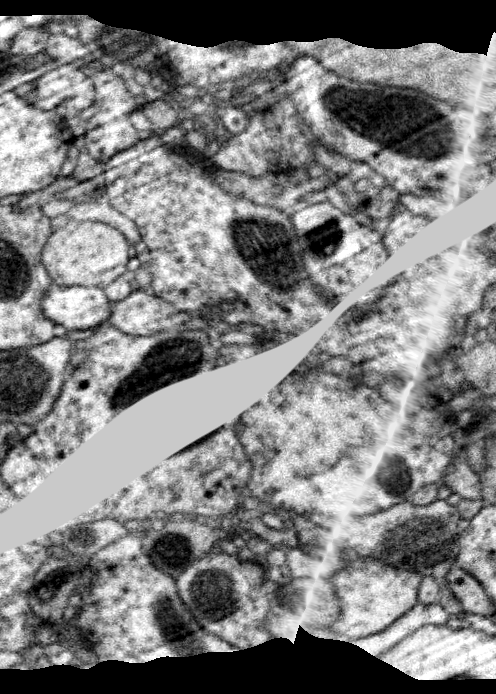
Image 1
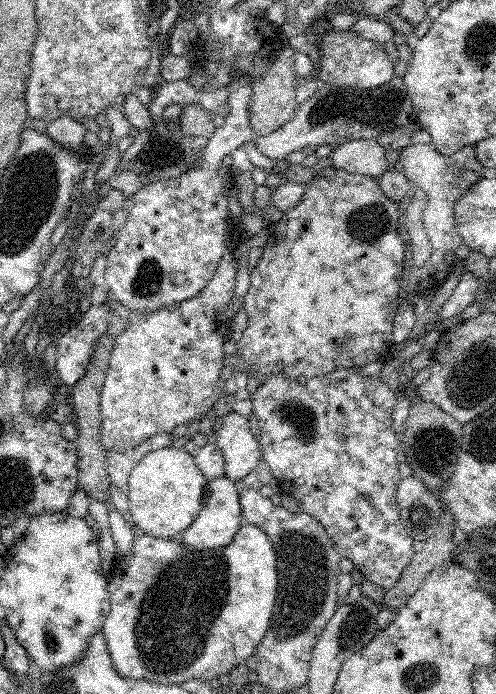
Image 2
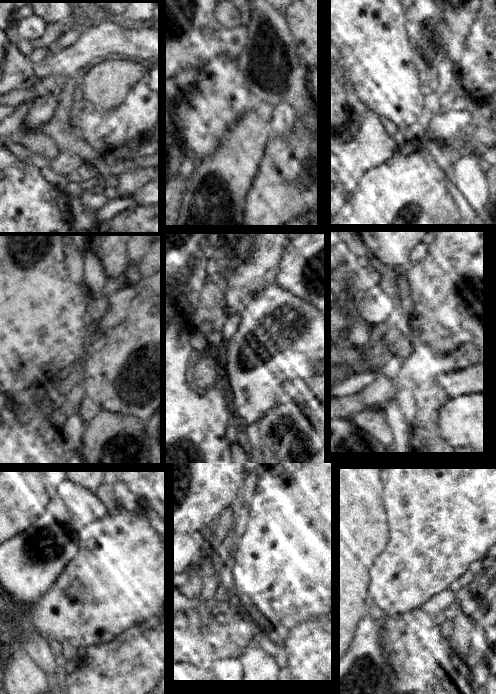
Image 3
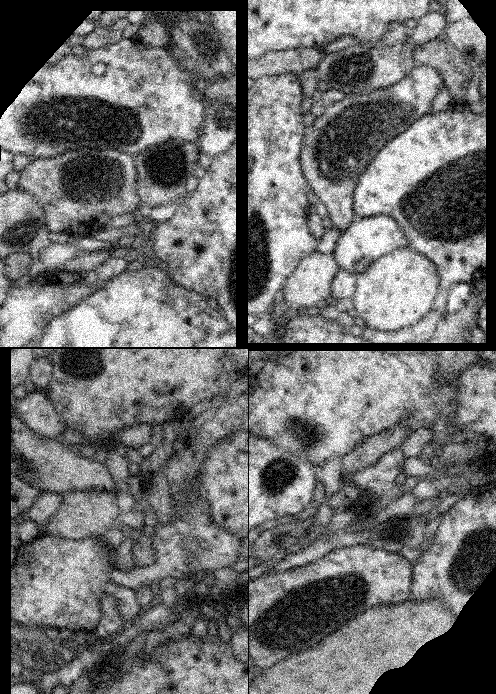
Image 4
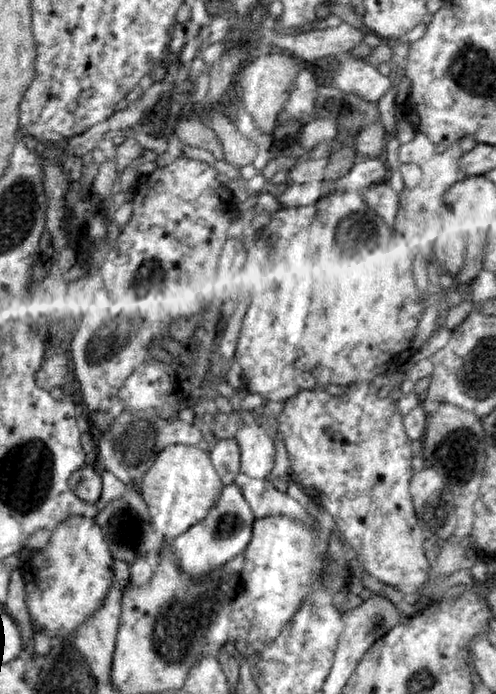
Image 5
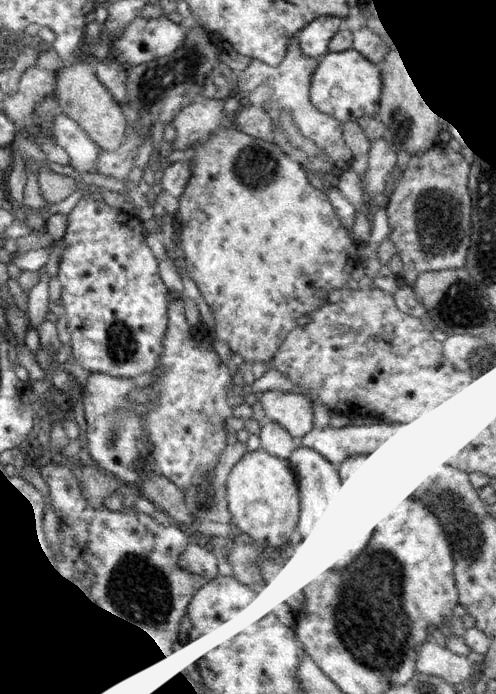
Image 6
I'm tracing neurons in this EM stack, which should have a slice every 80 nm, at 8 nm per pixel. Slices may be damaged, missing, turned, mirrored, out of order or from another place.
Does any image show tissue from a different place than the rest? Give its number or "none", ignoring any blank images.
none

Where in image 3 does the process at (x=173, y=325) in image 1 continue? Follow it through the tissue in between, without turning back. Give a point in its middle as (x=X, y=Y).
(x=262, y=673)

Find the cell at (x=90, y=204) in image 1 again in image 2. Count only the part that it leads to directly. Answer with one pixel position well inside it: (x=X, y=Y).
(x=120, y=467)

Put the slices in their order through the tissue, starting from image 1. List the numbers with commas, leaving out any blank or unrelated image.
1, 4, 2, 6, 5, 3

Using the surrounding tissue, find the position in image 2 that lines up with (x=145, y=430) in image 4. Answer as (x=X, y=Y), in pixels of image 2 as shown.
(x=278, y=211)

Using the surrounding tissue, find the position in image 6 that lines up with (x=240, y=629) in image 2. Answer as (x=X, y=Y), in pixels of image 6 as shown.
(x=431, y=590)

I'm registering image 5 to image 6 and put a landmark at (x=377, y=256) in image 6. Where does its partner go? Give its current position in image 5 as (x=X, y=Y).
(x=416, y=364)

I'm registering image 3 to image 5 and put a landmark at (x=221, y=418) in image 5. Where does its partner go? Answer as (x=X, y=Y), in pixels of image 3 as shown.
(x=219, y=637)

